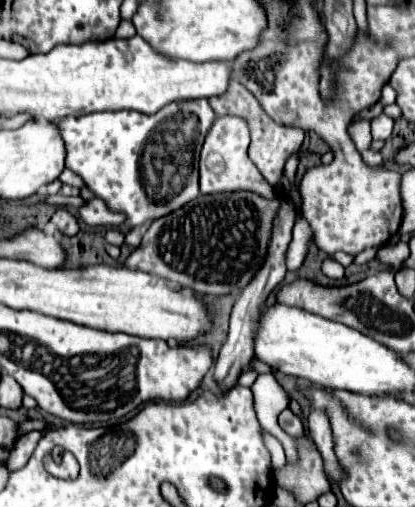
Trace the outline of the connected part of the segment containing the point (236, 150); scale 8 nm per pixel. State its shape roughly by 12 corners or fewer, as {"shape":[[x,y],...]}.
{"shape":[[218,116],[200,150],[200,192],[274,196],[248,160],[250,128]]}

